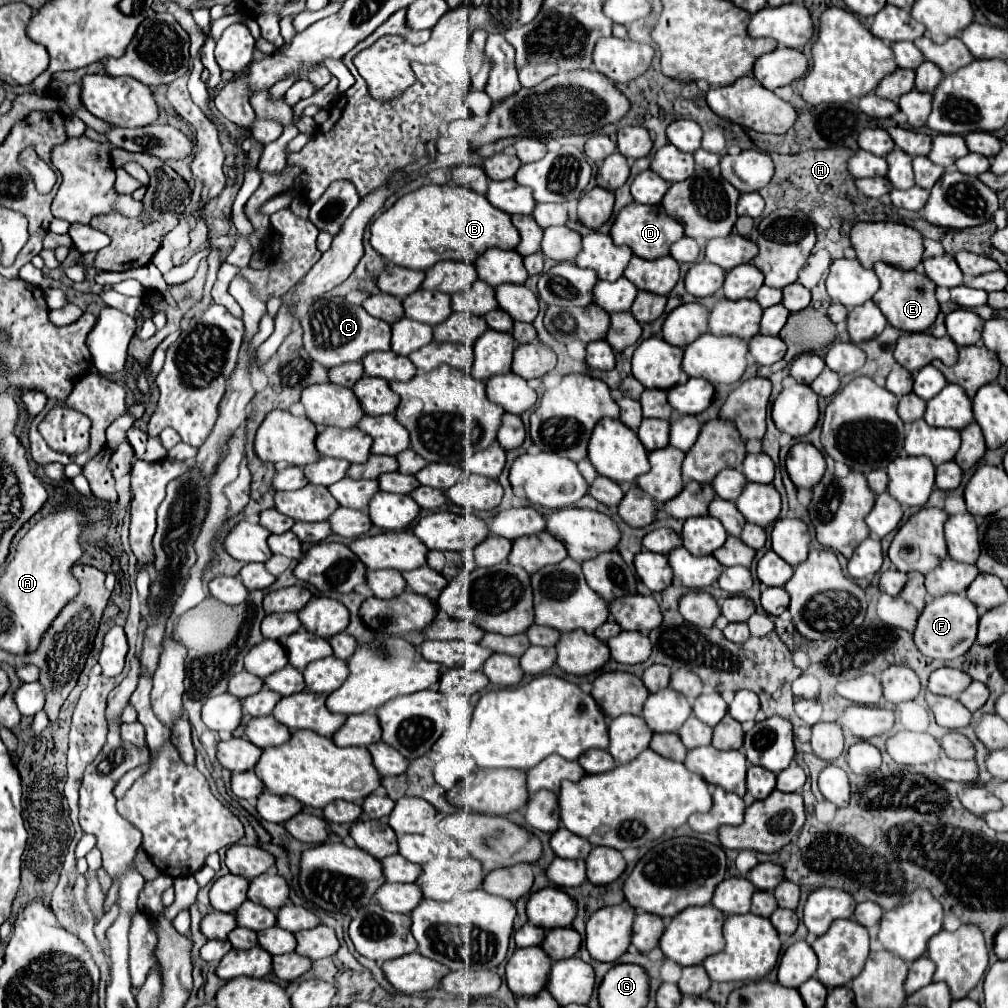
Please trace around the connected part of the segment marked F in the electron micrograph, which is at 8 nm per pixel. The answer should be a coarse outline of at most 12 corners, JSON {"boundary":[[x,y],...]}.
{"boundary":[[965,594],[929,598],[913,640],[933,660],[963,656],[979,614]]}

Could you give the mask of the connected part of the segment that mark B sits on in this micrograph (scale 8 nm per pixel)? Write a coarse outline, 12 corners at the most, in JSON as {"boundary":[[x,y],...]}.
{"boundary":[[457,184],[401,196],[371,246],[427,270],[513,250],[511,216]]}

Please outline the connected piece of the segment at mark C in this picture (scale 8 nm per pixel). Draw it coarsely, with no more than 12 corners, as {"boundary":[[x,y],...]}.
{"boundary":[[345,298],[301,318],[303,346],[325,368],[391,350],[391,326]]}

